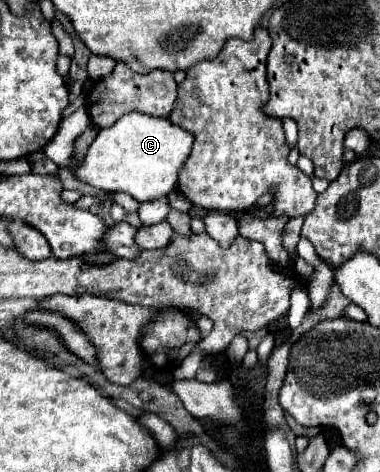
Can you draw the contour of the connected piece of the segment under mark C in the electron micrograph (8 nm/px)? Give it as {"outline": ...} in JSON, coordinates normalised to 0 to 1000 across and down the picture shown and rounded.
{"outline":[[[224,227],[203,231],[182,248],[171,248],[155,265],[145,294],[113,316],[118,328],[150,345],[161,358],[182,358],[208,383],[282,405],[282,409],[339,409],[361,426],[397,426],[413,417],[434,417],[461,400],[471,358],[503,324],[508,286],[461,269],[445,252],[397,248],[382,239],[329,239],[303,256],[303,265],[261,278],[250,299],[229,311],[229,324],[203,337],[197,299],[213,286],[213,239]]]}

